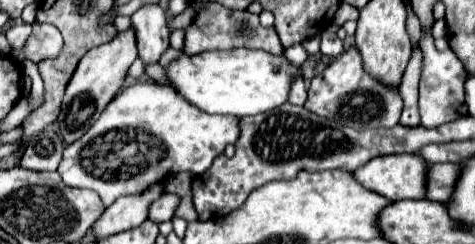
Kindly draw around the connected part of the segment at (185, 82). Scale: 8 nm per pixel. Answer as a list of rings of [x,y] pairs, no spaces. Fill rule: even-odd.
[[[215,50],[205,54],[187,56],[181,54],[169,66],[165,66],[167,86],[177,90],[189,104],[197,106],[207,114],[225,116],[253,116],[273,110],[287,102],[289,84],[299,74],[299,68],[291,66],[285,56],[273,58],[261,50]]]

